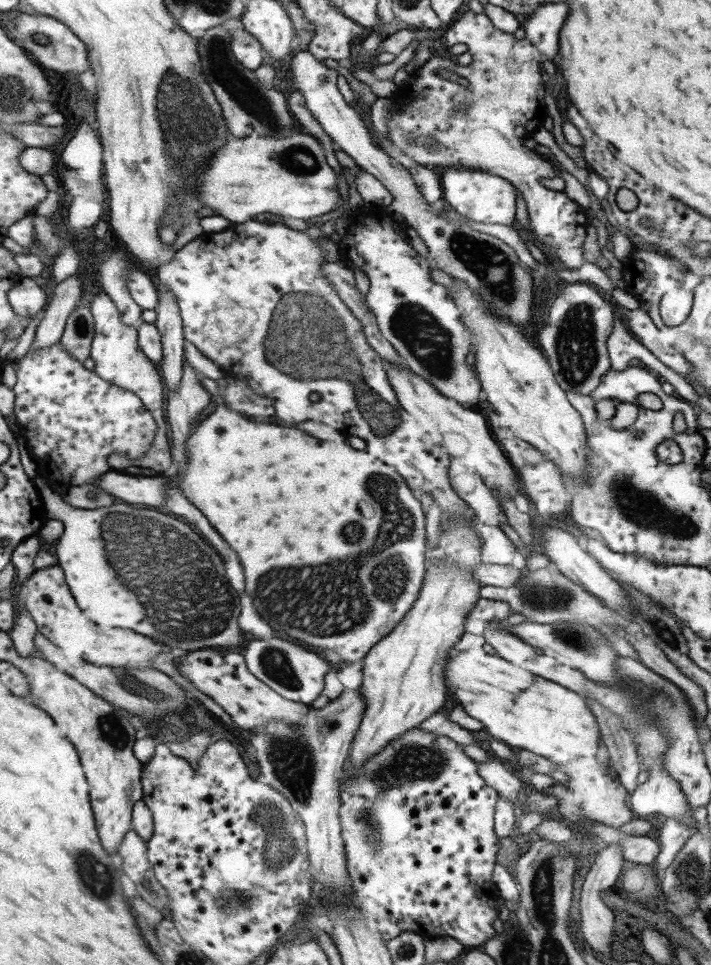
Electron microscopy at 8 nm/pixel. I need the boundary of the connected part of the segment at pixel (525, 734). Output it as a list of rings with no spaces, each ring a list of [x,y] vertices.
[[[452,649],[448,654],[444,673],[446,687],[452,692],[454,700],[462,705],[462,709],[466,710],[470,717],[482,722],[483,730],[490,738],[504,742],[515,751],[529,750],[538,756],[564,762],[591,757],[597,751],[597,746],[603,742],[598,721],[588,708],[586,699],[560,684],[538,678],[497,655],[492,656],[480,650],[460,652]]]

